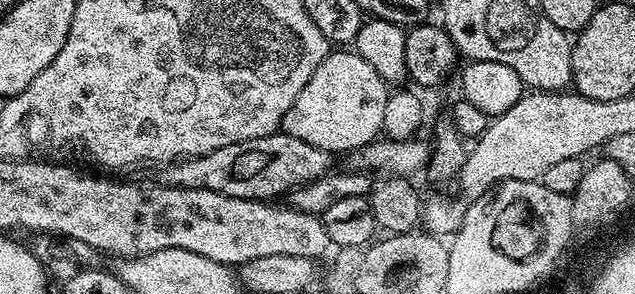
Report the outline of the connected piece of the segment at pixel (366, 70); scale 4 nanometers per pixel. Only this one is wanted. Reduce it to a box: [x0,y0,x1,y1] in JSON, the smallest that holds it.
[282,50,389,154]

